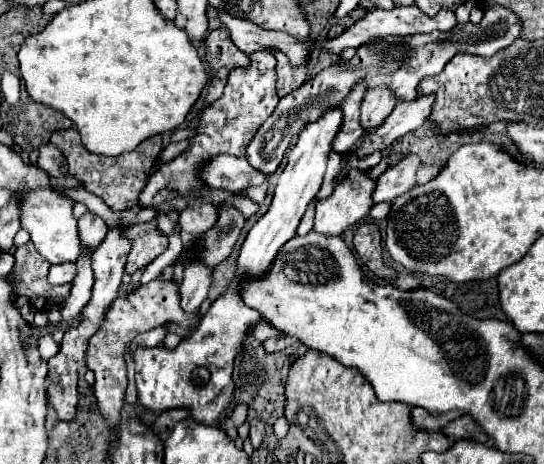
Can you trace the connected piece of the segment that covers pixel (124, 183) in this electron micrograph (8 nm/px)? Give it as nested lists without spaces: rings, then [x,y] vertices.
[[[74,128],[62,130],[62,132],[54,132],[50,142],[56,148],[60,148],[60,152],[64,152],[64,156],[68,160],[70,174],[80,182],[80,186],[86,188],[88,192],[100,196],[116,212],[138,206],[138,194],[142,192],[142,188],[146,184],[146,176],[154,168],[156,156],[162,150],[162,138],[160,136],[152,136],[150,140],[144,140],[144,144],[140,144],[138,148],[134,148],[130,152],[124,152],[122,156],[116,156],[116,158],[98,156],[98,154],[92,154],[92,152],[88,152],[84,148],[84,144],[80,142],[80,134]]]

